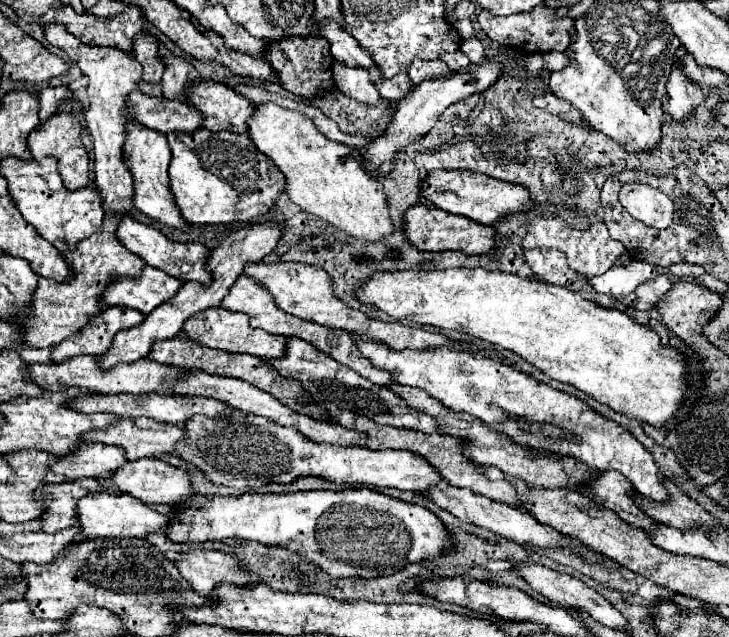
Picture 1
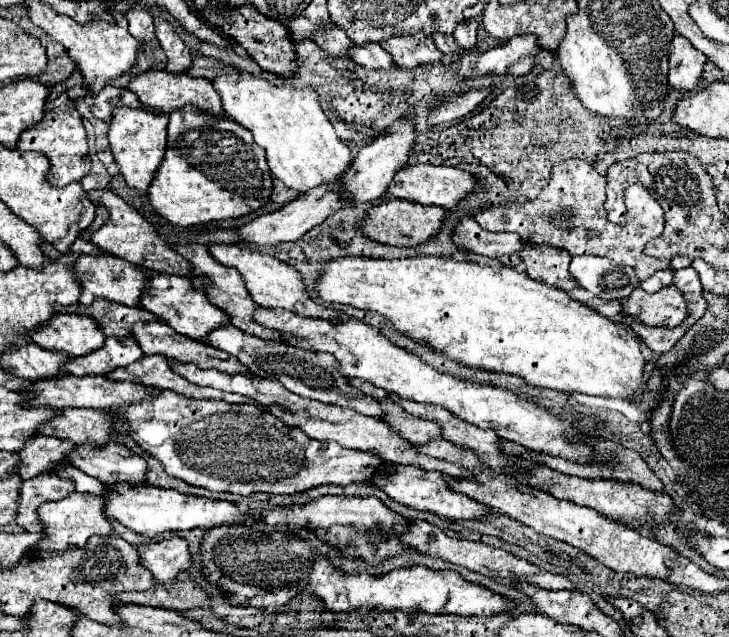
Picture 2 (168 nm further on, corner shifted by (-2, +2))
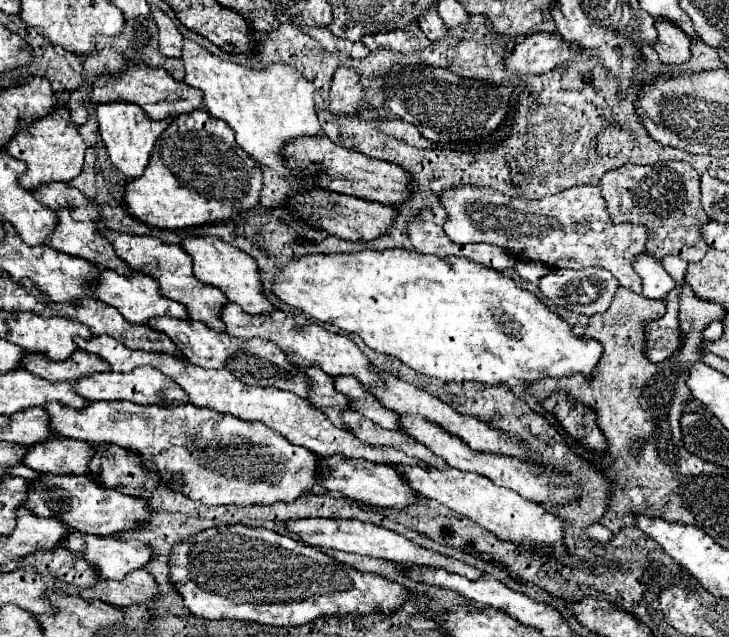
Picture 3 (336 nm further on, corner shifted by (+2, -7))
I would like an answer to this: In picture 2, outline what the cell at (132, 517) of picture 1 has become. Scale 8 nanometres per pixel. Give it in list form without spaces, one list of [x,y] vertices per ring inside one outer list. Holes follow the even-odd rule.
[[[73,492],[65,500],[59,502],[45,502],[37,510],[43,526],[45,526],[45,538],[37,542],[37,550],[67,550],[67,548],[81,548],[85,542],[93,536],[109,536],[111,534],[111,520],[103,514],[103,498],[93,494],[79,494]]]

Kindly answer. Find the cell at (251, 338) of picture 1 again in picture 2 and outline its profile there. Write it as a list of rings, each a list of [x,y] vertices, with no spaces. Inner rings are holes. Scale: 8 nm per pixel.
[[[153,270],[149,274],[153,274],[153,282],[149,282],[149,286],[145,286],[145,298],[141,298],[141,308],[155,314],[165,324],[169,324],[173,330],[177,330],[177,334],[189,336],[193,340],[203,340],[213,328],[229,322],[227,314],[217,310],[217,306],[213,306],[207,300],[207,296],[201,294],[201,290],[193,290],[193,286],[189,286],[189,282],[191,282],[189,278],[157,274]]]

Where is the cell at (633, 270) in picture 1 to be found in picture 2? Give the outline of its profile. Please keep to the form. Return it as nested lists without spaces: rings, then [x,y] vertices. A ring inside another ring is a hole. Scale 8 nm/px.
[[[573,256],[569,274],[581,288],[601,300],[627,298],[639,286],[631,266],[613,264],[601,256]]]

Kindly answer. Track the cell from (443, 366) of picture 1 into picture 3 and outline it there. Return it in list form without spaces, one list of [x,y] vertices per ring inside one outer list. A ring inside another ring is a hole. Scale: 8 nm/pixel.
[[[227,303],[223,309],[223,321],[227,325],[227,333],[241,339],[261,337],[267,341],[277,343],[285,353],[293,359],[295,365],[301,367],[321,367],[327,375],[339,377],[339,375],[353,375],[357,377],[365,387],[383,387],[385,381],[377,375],[371,361],[365,357],[365,353],[347,337],[339,333],[331,333],[323,329],[317,323],[311,323],[305,315],[285,313],[285,311],[273,311],[273,315],[249,315],[239,305]]]

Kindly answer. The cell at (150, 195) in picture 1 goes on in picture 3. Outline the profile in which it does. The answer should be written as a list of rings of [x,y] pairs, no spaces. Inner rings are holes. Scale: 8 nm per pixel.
[[[105,103],[105,105],[97,105],[95,113],[97,113],[97,121],[99,121],[99,133],[107,147],[109,159],[117,167],[117,171],[125,175],[125,179],[137,179],[147,169],[157,137],[173,121],[173,119],[153,121],[135,103],[109,103],[109,105]]]

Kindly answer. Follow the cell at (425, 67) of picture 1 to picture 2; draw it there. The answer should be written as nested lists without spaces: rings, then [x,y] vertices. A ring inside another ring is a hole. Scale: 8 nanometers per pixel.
[[[423,34],[415,36],[393,36],[387,38],[385,42],[379,42],[397,62],[397,66],[411,70],[415,66],[427,64],[427,62],[439,62],[443,54],[435,48],[431,38],[425,38]]]

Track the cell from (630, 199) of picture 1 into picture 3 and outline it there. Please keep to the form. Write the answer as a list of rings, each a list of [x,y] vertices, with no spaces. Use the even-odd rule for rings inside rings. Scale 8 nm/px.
[[[575,185],[557,195],[537,201],[511,199],[495,189],[455,187],[445,191],[441,205],[449,213],[445,233],[455,243],[489,243],[511,251],[517,259],[541,261],[549,267],[603,267],[633,293],[643,291],[643,281],[633,269],[637,255],[645,249],[649,229],[637,223],[615,225],[609,221],[599,187]]]

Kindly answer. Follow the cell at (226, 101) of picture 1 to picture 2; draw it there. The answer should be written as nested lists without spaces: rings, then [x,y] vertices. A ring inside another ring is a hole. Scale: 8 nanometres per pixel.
[[[147,70],[135,78],[131,78],[131,82],[127,84],[127,90],[131,90],[133,94],[137,94],[139,102],[147,108],[153,110],[161,110],[165,114],[169,114],[171,110],[191,104],[197,106],[209,114],[223,114],[221,108],[221,98],[217,94],[217,90],[213,88],[213,82],[207,78],[193,78],[189,74],[171,74],[171,72],[161,72],[161,70]]]

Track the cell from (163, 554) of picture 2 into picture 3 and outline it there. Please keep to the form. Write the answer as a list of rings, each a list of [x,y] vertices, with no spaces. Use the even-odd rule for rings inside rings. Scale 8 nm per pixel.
[[[71,535],[65,543],[75,555],[81,555],[95,569],[99,569],[103,579],[125,579],[125,575],[143,569],[153,557],[155,551],[141,541],[117,541],[111,537],[97,535]]]

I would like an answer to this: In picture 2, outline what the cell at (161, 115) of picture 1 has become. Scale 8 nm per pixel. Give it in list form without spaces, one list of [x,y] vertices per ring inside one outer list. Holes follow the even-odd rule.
[[[105,86],[105,90],[97,92],[91,100],[91,112],[93,116],[109,122],[111,118],[111,112],[113,108],[119,108],[119,106],[129,106],[129,108],[135,108],[135,106],[141,106],[145,108],[135,94],[131,94],[127,88],[115,88],[115,86]]]

